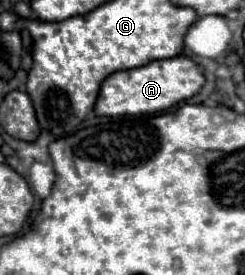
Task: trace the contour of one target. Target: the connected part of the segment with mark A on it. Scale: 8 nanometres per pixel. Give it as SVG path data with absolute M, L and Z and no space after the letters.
M177 55L163 61L151 61L143 67L111 73L99 89L95 101L95 115L119 117L119 115L153 115L171 109L173 105L191 99L203 87L205 77L199 67L185 55Z

